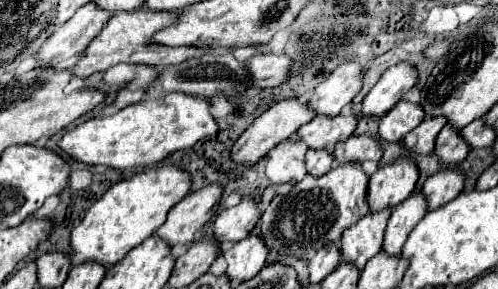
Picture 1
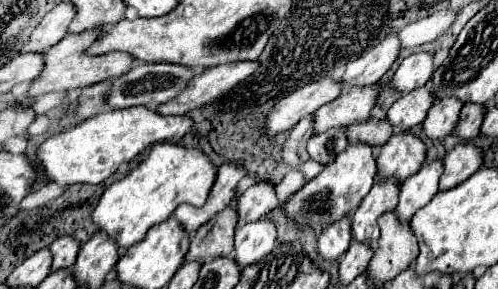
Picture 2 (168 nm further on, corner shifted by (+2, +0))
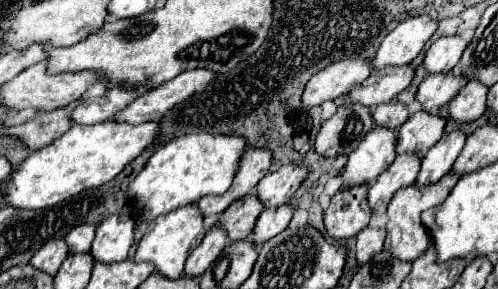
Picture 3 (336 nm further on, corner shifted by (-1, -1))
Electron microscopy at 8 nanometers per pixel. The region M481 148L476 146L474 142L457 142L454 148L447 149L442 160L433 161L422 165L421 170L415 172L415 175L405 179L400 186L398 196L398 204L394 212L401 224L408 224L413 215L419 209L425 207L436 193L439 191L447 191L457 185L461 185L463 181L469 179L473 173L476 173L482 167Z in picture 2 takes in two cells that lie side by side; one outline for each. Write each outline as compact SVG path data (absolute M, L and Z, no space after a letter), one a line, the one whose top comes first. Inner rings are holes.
M457 142L454 148L447 149L444 158L442 158L443 173L438 183L439 191L447 191L461 185L463 181L469 179L473 173L482 167L482 163L481 148L476 146L474 142Z
M442 160L422 165L415 175L405 179L400 186L398 204L394 212L401 224L408 224L419 209L425 207L436 193L443 173Z

